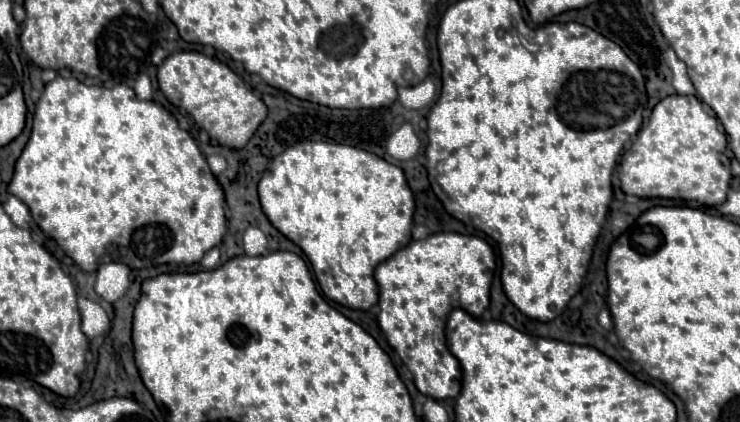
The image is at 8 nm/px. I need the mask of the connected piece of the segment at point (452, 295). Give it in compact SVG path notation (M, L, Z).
M433 233L425 239L411 241L399 249L393 257L383 261L375 269L375 281L379 285L379 327L385 333L389 345L397 351L401 361L413 373L415 387L437 401L455 399L461 389L461 367L445 345L445 323L453 309L463 309L473 317L481 317L489 305L489 287L495 271L495 255L491 245L475 235L461 233Z

